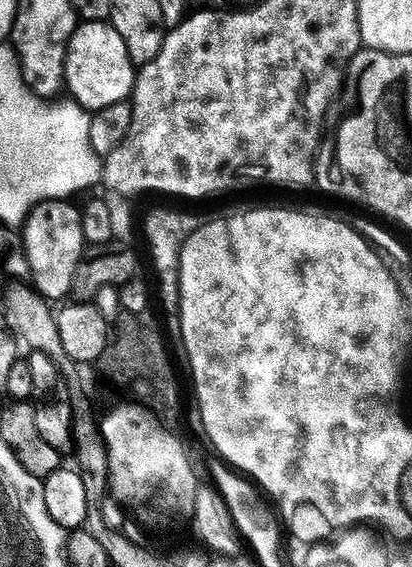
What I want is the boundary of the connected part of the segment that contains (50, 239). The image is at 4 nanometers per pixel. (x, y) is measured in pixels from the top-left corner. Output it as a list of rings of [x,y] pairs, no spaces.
[[[49,198],[34,206],[23,223],[23,256],[33,277],[31,285],[45,300],[64,299],[68,295],[71,276],[75,276],[75,268],[82,262],[84,250],[87,250],[80,209],[71,203],[63,198]]]

